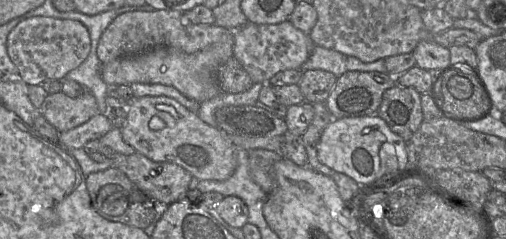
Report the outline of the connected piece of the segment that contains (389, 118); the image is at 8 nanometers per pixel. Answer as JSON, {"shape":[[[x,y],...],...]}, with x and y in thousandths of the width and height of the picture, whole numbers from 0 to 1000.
{"shape":[[[779,356],[759,385],[745,481],[779,556],[804,586],[838,506],[832,393],[818,368]]]}

